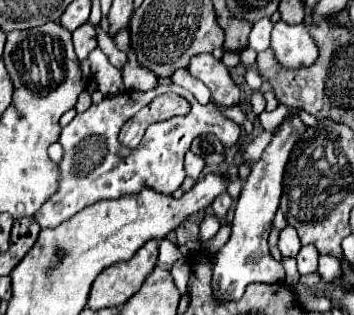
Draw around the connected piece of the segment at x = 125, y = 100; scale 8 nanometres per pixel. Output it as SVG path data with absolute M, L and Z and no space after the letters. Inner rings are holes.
M159 85L153 91L125 91L113 97L105 97L101 103L91 105L85 113L77 113L75 119L63 127L59 143L65 149L65 157L59 163L61 167L61 189L41 211L37 211L35 219L41 227L57 227L65 219L73 217L77 211L101 201L101 199L117 199L121 195L137 195L143 187L149 187L157 193L173 193L185 179L183 155L191 147L193 139L201 133L213 133L217 139L231 147L239 141L241 129L235 121L227 119L215 105L199 105L197 99L183 87L177 85ZM161 93L179 93L191 103L191 111L183 117L173 117L167 121L159 121L157 125L149 125L143 135L143 141L135 149L127 149L117 141L119 129L125 121L129 121L141 105L149 105L153 97Z

